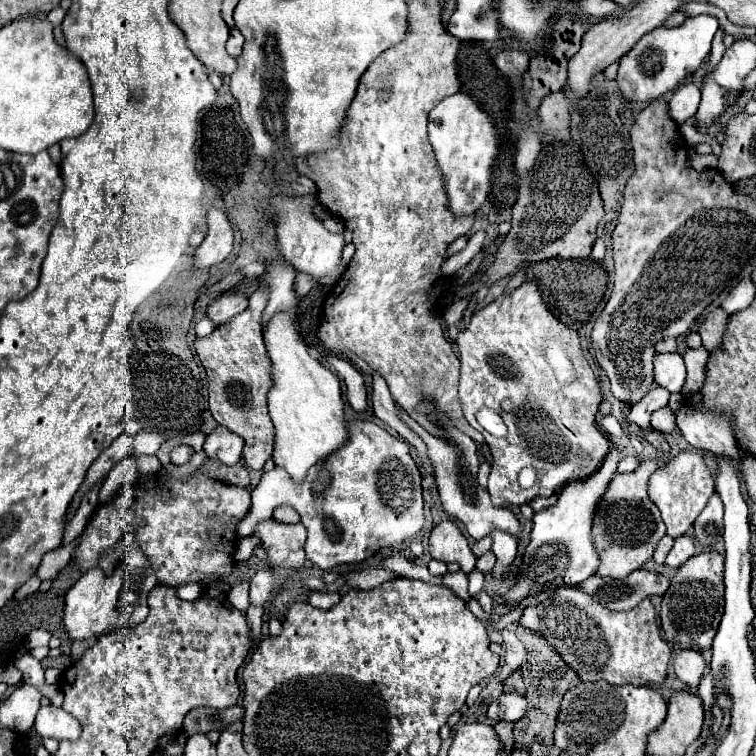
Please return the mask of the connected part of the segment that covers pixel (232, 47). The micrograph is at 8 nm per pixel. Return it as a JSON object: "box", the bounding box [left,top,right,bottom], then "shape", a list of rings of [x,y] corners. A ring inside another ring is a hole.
{"box":[226,27,244,57],"shape":[[[234,27],[234,31],[230,31],[230,39],[228,39],[228,45],[226,45],[226,51],[228,51],[228,55],[230,57],[240,57],[240,53],[242,53],[242,45],[244,45],[244,37],[242,37],[242,33]]]}

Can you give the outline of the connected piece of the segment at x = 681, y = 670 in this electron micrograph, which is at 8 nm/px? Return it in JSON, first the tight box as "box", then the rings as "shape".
{"box":[674,649,706,693],"shape":[[[684,649],[680,651],[676,657],[674,657],[674,673],[680,681],[684,681],[692,693],[696,693],[698,689],[698,683],[700,679],[704,677],[704,671],[706,671],[706,661],[704,657],[700,655],[700,651],[694,651],[694,649]]]}

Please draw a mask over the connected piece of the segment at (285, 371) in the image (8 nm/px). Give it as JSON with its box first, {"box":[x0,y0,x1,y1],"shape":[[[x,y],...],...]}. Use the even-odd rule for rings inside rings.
{"box":[264,315,346,479],"shape":[[[276,315],[264,331],[264,343],[272,359],[274,385],[268,393],[268,409],[276,427],[274,463],[284,467],[294,479],[304,479],[310,465],[330,455],[346,441],[344,401],[338,377],[320,361],[308,355],[308,347],[298,333],[300,317]]]}

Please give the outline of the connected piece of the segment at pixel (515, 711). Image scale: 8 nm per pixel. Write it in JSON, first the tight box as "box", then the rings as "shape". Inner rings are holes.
{"box":[488,693,526,721],"shape":[[[504,693],[496,701],[488,705],[488,717],[494,721],[518,721],[524,717],[526,711],[526,697],[518,693]]]}

